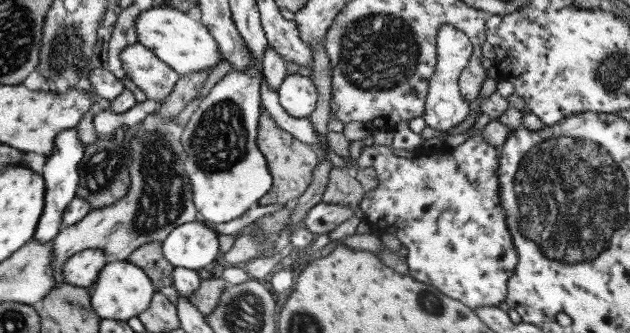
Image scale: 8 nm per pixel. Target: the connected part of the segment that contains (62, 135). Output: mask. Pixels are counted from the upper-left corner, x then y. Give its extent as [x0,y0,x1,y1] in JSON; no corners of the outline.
[33,128,85,243]

